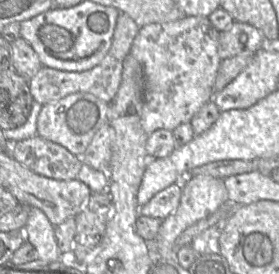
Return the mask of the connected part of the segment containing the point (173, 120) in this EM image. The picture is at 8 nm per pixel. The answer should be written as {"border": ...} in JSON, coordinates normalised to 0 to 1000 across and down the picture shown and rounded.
{"border":[[[677,58],[616,80],[530,88],[498,106],[470,201],[509,237],[520,274],[505,456],[530,496],[570,471],[620,478],[652,449],[681,449],[735,376],[763,369],[767,303],[796,223],[781,197],[785,128],[789,113],[746,62]]]}

